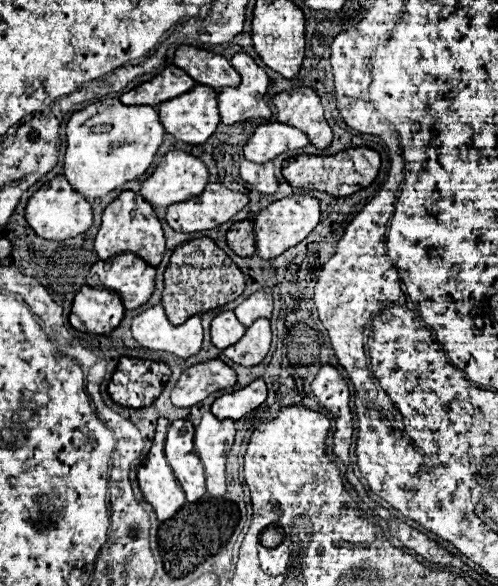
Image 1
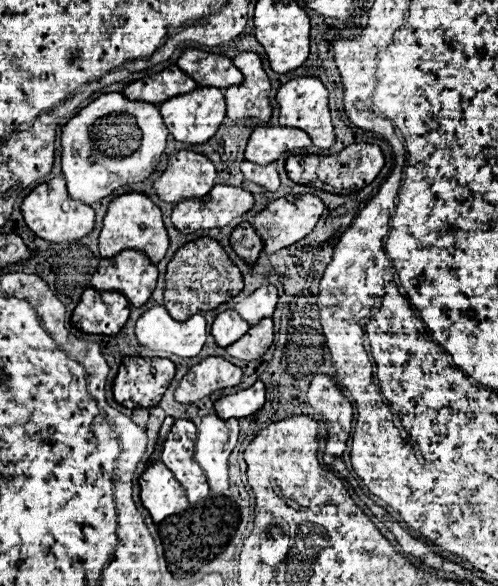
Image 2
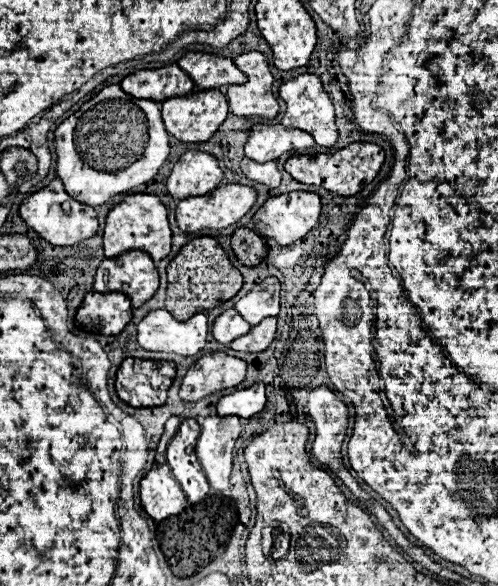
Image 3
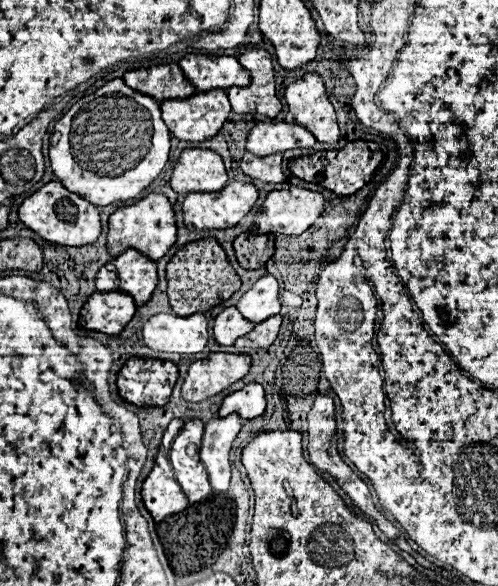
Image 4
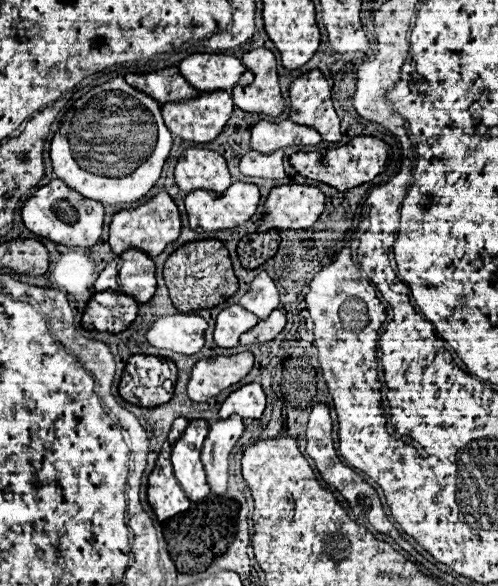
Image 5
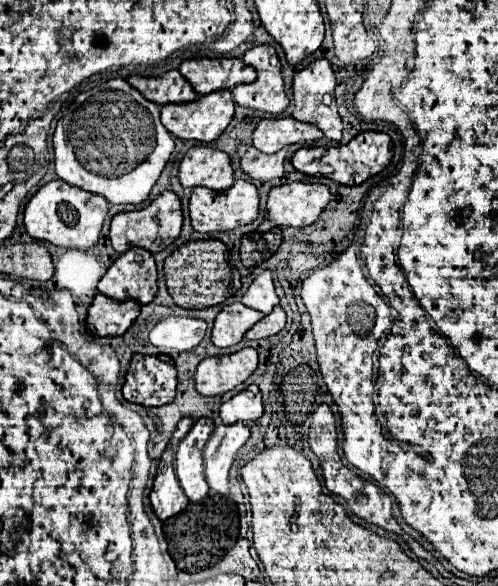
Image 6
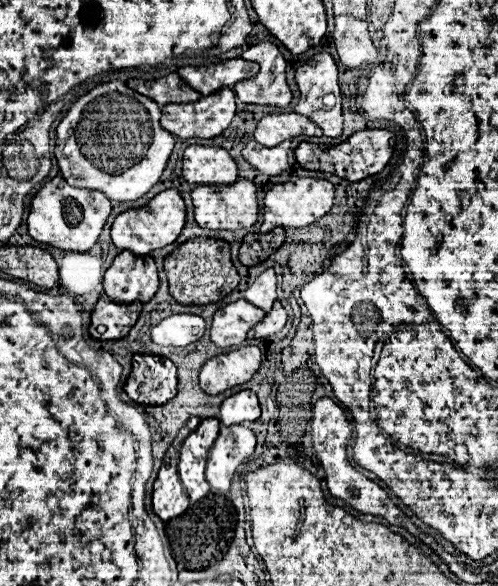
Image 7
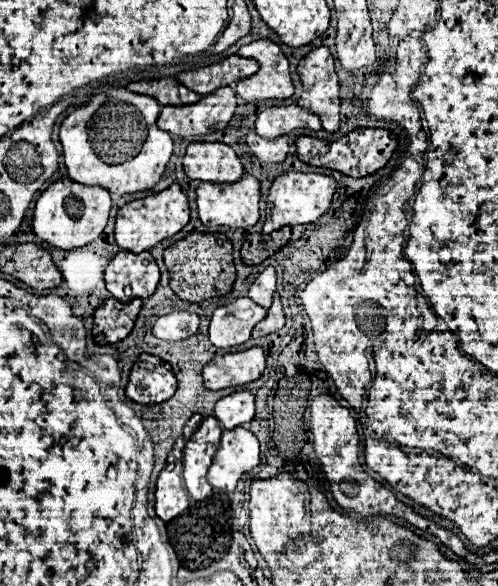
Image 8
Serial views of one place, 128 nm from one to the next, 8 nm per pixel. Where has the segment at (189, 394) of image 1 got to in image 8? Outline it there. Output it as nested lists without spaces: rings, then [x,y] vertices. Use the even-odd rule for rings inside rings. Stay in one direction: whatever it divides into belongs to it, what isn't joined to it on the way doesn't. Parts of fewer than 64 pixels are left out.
[[[258,346],[244,352],[216,356],[204,366],[204,386],[208,390],[222,390],[254,382],[262,376],[264,362],[264,352]]]

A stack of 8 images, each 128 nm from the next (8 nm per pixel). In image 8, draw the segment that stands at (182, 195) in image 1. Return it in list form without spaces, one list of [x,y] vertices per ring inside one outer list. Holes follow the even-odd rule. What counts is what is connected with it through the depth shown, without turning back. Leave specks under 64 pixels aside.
[[[194,142],[184,154],[184,172],[200,182],[236,182],[244,168],[236,152],[222,142]]]

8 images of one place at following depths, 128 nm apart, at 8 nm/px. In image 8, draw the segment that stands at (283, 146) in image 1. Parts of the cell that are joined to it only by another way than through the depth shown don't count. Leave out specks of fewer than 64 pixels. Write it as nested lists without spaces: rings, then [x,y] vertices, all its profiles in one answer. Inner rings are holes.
[[[296,104],[282,106],[282,108],[266,108],[256,120],[256,134],[266,140],[274,140],[278,136],[290,134],[292,130],[298,128],[320,130],[322,124],[318,116],[298,108]]]

